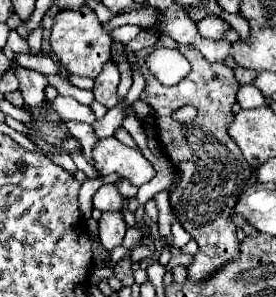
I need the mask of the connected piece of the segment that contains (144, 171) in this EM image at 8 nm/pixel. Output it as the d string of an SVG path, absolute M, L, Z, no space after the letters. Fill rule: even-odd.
M115 137L101 139L93 147L91 159L95 163L95 173L99 177L117 173L117 175L129 179L135 187L139 187L155 177L153 165L137 149L125 147Z

